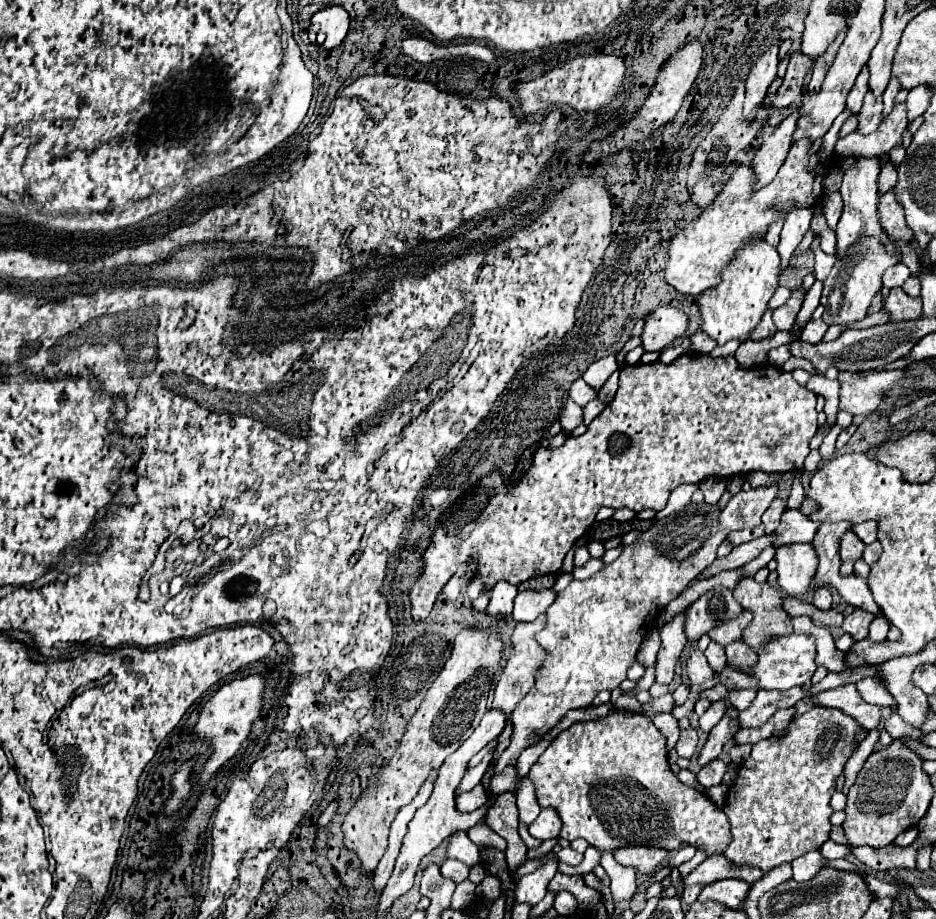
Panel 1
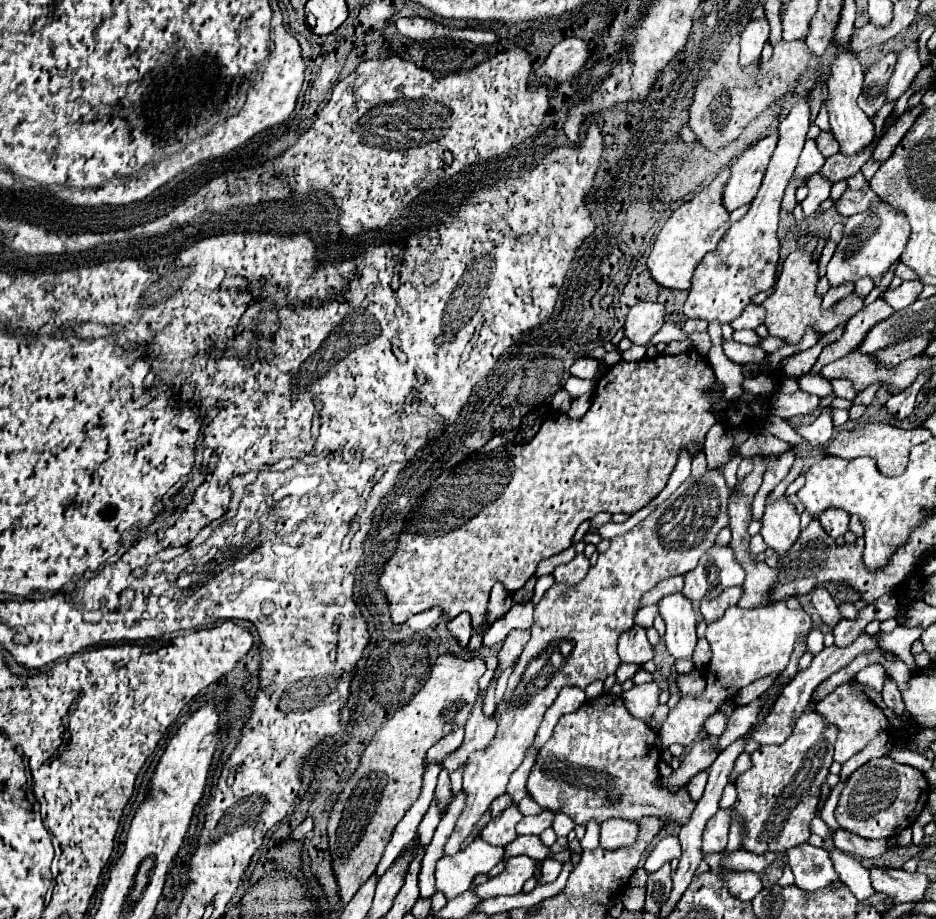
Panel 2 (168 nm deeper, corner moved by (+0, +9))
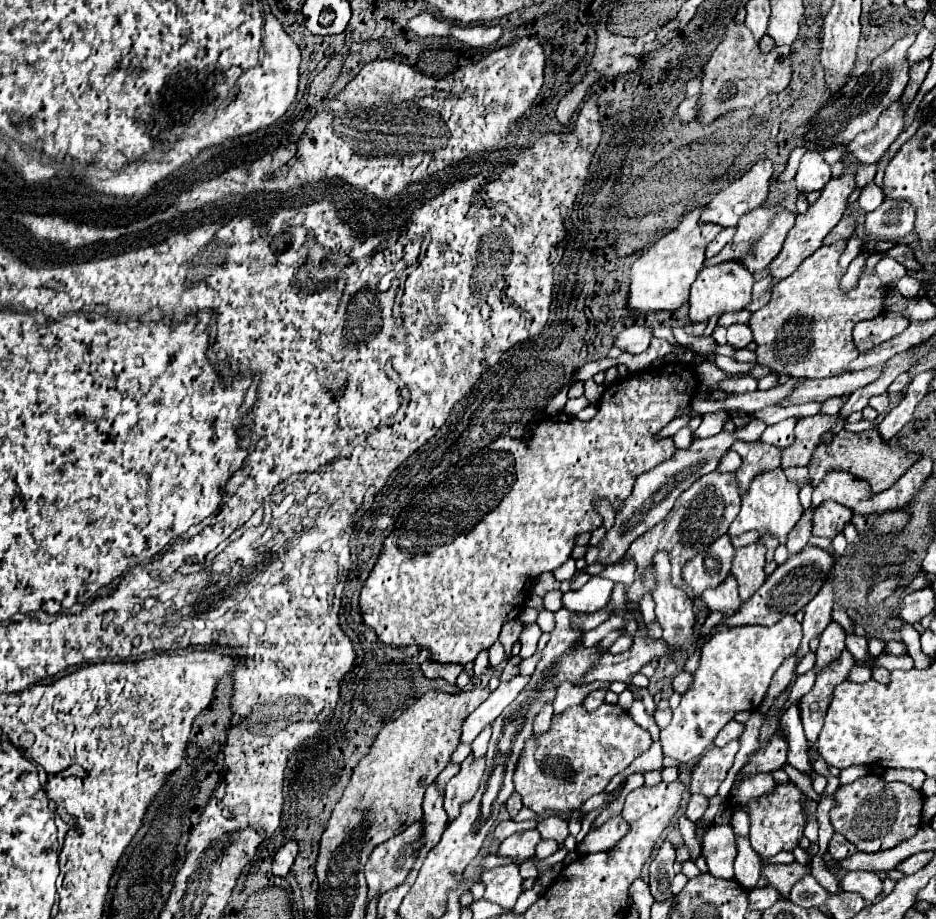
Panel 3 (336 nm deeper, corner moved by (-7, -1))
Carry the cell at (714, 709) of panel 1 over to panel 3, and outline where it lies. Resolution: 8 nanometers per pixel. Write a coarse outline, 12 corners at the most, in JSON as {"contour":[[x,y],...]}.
{"contour":[[730,722],[718,732],[714,746],[740,738],[744,724]]}

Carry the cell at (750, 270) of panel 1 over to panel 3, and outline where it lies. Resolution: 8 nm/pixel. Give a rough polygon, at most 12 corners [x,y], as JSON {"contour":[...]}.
{"contour":[[736,262],[704,268],[690,320],[750,304],[754,276]]}

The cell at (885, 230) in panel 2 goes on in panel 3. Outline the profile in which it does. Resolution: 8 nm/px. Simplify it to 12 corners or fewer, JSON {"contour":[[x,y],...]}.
{"contour":[[884,200],[866,214],[866,234],[906,236],[914,228],[910,202]]}

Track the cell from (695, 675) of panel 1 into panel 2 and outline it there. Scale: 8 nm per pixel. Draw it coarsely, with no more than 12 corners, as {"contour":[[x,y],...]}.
{"contour":[[681,592],[659,602],[665,644],[675,658],[693,658],[697,634],[691,602]]}

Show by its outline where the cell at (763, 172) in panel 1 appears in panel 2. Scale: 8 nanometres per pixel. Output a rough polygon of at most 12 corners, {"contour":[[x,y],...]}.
{"contour":[[779,132],[747,148],[723,190],[727,210],[755,198]]}

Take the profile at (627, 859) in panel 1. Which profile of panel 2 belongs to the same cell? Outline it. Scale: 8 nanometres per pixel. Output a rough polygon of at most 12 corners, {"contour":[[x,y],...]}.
{"contour":[[627,820],[601,824],[601,848],[633,846],[639,826]]}

